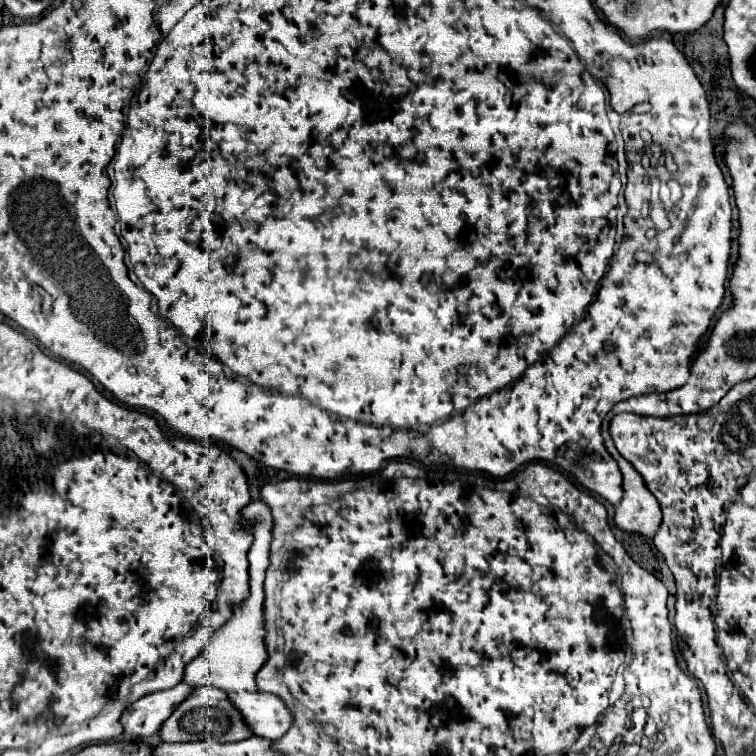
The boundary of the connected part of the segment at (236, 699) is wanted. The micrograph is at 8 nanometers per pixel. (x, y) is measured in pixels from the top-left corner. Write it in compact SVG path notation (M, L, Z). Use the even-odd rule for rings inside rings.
M231 693L231 701L243 711L243 717L251 723L251 731L259 737L281 739L293 725L293 713L285 701L275 693Z

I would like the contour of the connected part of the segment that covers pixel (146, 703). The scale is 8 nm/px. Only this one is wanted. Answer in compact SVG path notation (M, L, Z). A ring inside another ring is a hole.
M181 681L171 689L149 693L139 701L131 703L131 707L127 707L127 711L121 717L121 723L125 727L125 737L147 739L149 735L159 733L161 725L191 693L193 693L193 685Z

